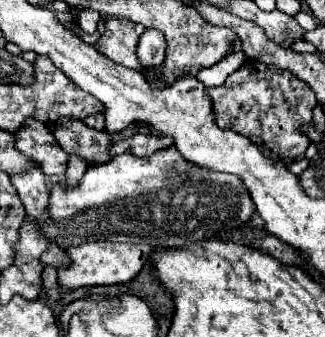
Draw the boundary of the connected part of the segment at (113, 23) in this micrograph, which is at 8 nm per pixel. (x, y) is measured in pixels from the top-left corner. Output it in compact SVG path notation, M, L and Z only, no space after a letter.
M116 16L104 18L104 24L106 24L106 30L96 42L96 50L120 66L142 70L142 74L148 76L148 80L156 80L156 74L152 74L148 68L142 68L136 56L138 38L146 28L142 24L130 22L126 18L116 18Z

